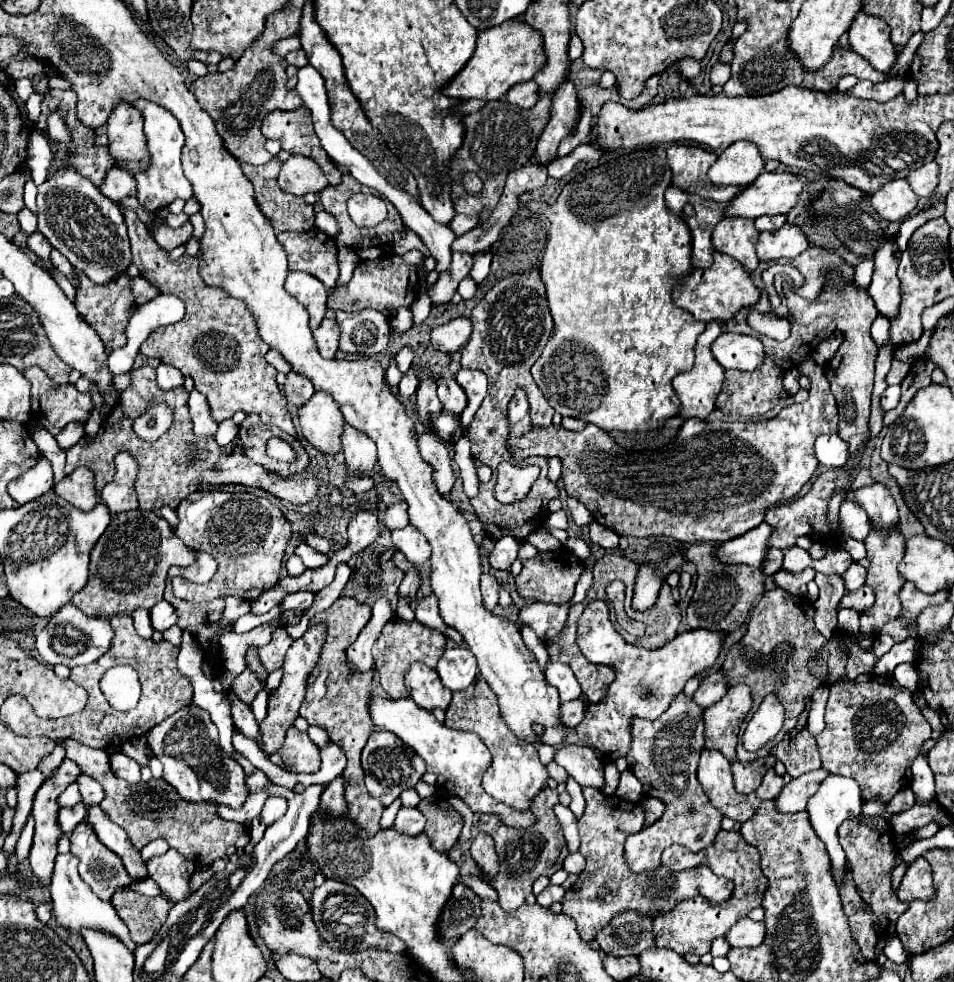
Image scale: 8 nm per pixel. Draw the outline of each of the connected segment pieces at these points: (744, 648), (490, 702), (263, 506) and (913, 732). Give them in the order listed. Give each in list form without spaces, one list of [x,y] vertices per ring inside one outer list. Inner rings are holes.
[[[771,589],[761,595],[761,601],[757,603],[749,619],[747,633],[741,641],[731,645],[725,657],[723,671],[727,673],[729,685],[745,683],[751,687],[753,711],[755,707],[759,707],[763,697],[773,691],[785,707],[785,723],[775,737],[775,745],[783,739],[787,731],[797,725],[799,713],[801,709],[805,709],[805,697],[813,695],[813,691],[821,685],[821,681],[809,673],[809,663],[825,643],[827,639],[815,629],[813,603],[805,597],[793,597],[783,589]],[[781,677],[785,677],[785,683],[779,685]]]
[[[477,675],[473,679],[473,685],[469,685],[469,689],[457,691],[453,693],[453,701],[447,709],[447,725],[453,729],[467,729],[467,731],[475,731],[481,741],[487,745],[487,749],[493,755],[493,763],[491,767],[485,771],[483,775],[483,789],[495,797],[497,801],[515,807],[515,809],[527,809],[531,799],[543,789],[549,773],[547,767],[539,761],[537,751],[531,743],[525,743],[521,739],[517,739],[509,727],[505,725],[505,721],[501,719],[499,713],[499,705],[495,699],[495,693],[489,689],[487,681]]]
[[[195,491],[187,495],[175,511],[179,517],[179,525],[175,527],[177,537],[183,539],[185,545],[211,553],[219,561],[219,569],[207,585],[195,585],[180,576],[174,577],[171,583],[175,597],[203,603],[215,597],[235,595],[253,601],[277,583],[283,549],[293,533],[279,507],[265,495]]]
[[[861,675],[853,681],[841,681],[831,687],[825,713],[825,729],[815,739],[825,769],[855,779],[863,791],[865,801],[881,799],[883,803],[889,803],[897,791],[909,785],[911,763],[917,757],[919,747],[929,737],[931,737],[931,725],[921,715],[909,689],[901,687],[891,675]]]

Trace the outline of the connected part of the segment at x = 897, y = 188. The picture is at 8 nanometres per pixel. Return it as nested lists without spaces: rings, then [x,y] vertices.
[[[907,179],[889,181],[889,185],[881,187],[871,195],[873,209],[887,221],[903,221],[907,219],[919,203],[917,193],[913,193]]]

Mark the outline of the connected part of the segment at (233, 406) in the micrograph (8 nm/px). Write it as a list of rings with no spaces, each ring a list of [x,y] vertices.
[[[121,207],[121,213],[125,215],[129,229],[133,263],[139,267],[143,279],[155,285],[161,293],[179,297],[187,307],[187,313],[179,323],[157,327],[147,341],[143,341],[141,353],[147,357],[157,357],[159,361],[177,367],[183,375],[193,377],[195,389],[207,395],[211,415],[217,423],[233,417],[237,411],[245,411],[247,415],[259,415],[267,425],[277,425],[281,431],[299,439],[287,411],[287,399],[275,383],[277,371],[265,361],[269,347],[261,341],[253,313],[245,309],[245,301],[231,297],[225,289],[205,285],[197,271],[195,257],[181,255],[171,261],[169,253],[155,243],[135,211]]]

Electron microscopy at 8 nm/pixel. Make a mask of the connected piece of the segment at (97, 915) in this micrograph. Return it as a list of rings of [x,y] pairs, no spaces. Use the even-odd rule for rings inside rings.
[[[59,853],[55,857],[55,869],[51,873],[51,885],[49,885],[49,891],[51,891],[51,899],[53,899],[53,911],[55,911],[55,917],[59,921],[61,927],[69,929],[69,931],[81,931],[83,927],[89,927],[89,929],[101,929],[101,931],[109,931],[113,933],[115,937],[119,937],[121,941],[125,941],[125,945],[135,951],[135,943],[131,941],[129,937],[129,931],[125,927],[125,923],[119,919],[119,915],[115,913],[113,905],[111,903],[105,903],[101,901],[91,889],[89,885],[85,885],[85,881],[79,877],[77,873],[77,857],[73,857],[71,853]]]

